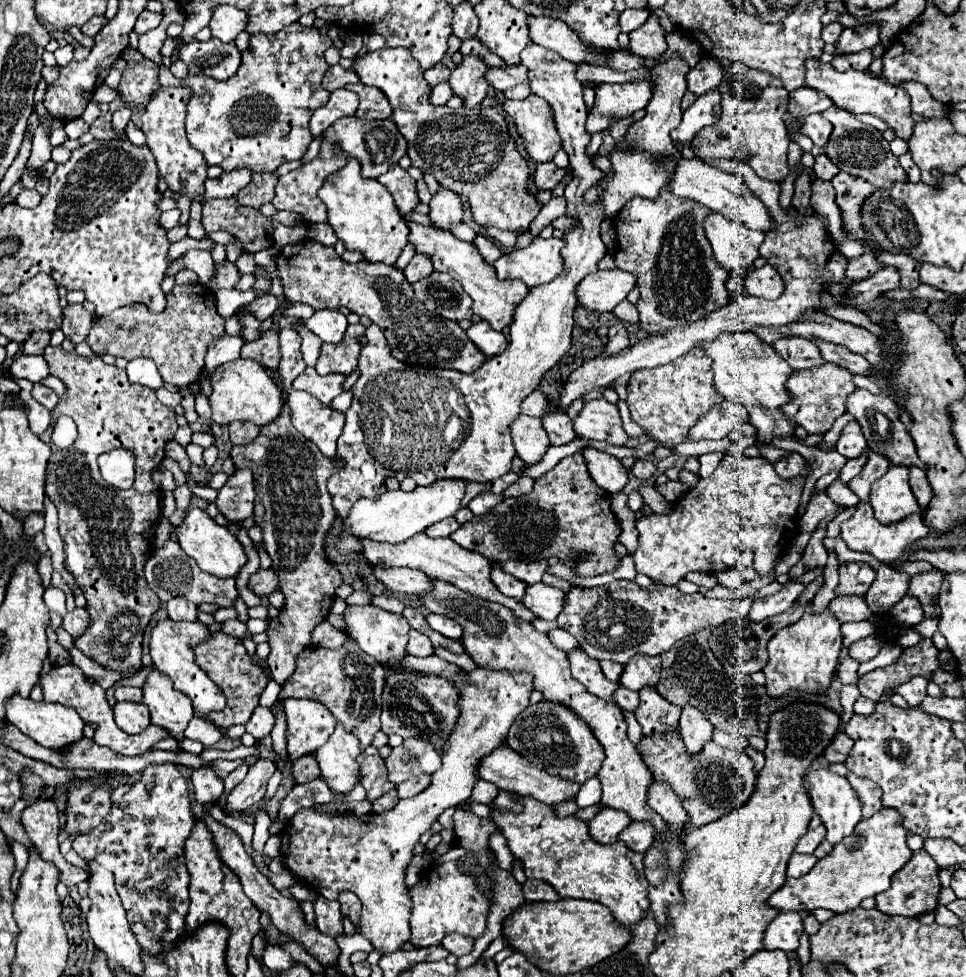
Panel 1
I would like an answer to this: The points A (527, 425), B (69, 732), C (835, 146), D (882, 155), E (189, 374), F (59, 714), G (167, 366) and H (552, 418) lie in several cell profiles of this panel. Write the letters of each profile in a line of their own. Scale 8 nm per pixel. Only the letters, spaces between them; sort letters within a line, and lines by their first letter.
A
B F
C D
E G
H

